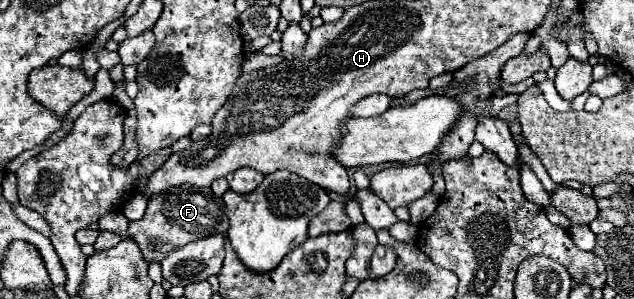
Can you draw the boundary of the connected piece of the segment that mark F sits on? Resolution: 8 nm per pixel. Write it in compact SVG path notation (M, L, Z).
M192 185L172 187L164 193L152 195L144 217L140 221L130 221L130 227L128 227L128 235L138 243L146 263L160 263L168 253L184 247L190 241L196 241L214 233L224 235L226 231L228 231L228 219L224 215L222 199L216 197L210 187L198 189Z

